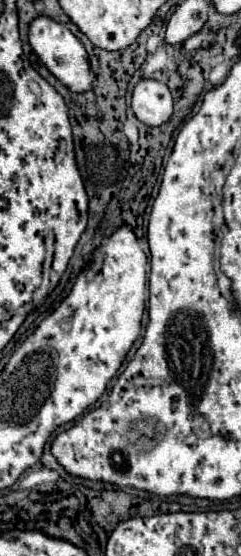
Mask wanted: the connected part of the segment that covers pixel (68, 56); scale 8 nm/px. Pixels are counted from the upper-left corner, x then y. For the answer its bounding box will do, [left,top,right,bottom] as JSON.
[28,17,92,93]

